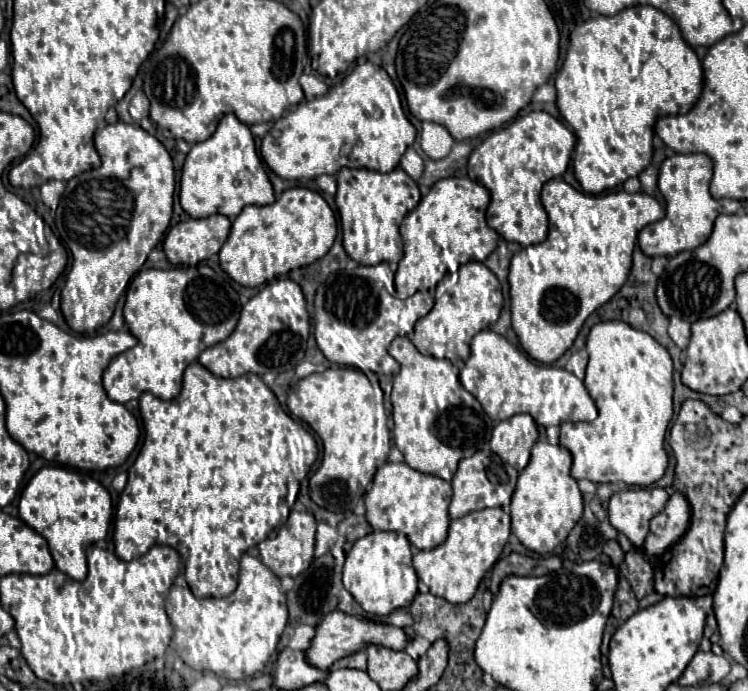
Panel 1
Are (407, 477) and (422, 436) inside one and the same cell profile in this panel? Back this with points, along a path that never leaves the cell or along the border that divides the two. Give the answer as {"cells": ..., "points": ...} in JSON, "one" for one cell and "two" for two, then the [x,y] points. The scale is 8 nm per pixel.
{"cells":"two","points":[[403,461],[410,468],[418,470],[418,472],[433,474],[438,476],[438,478],[443,478],[446,482],[451,482]]}

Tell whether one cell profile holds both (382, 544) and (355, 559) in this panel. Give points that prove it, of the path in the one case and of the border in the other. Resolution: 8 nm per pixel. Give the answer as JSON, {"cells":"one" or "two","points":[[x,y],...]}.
{"cells":"one","points":[[359,568],[354,562]]}

